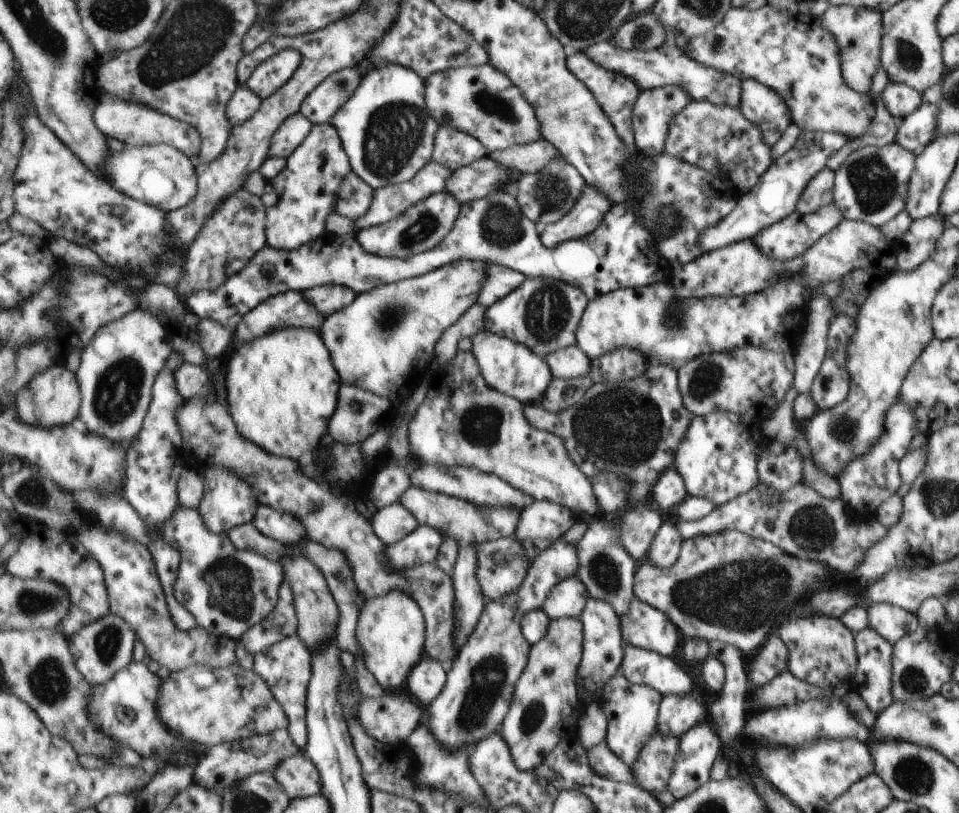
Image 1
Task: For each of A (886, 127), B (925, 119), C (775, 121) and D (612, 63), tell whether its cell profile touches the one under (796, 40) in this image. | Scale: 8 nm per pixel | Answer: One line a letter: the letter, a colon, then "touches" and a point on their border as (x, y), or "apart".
A: touches (866, 127)
B: apart
C: touches (774, 91)
D: touches (711, 67)

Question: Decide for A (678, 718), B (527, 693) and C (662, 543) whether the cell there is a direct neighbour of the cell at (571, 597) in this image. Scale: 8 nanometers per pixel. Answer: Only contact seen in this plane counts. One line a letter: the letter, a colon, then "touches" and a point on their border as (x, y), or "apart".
A: apart
B: touches (565, 617)
C: apart

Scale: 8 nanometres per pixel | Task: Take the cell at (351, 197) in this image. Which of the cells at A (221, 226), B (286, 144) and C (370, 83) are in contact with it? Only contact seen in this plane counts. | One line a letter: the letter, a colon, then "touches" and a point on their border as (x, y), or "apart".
A: apart
B: apart
C: touches (364, 179)

